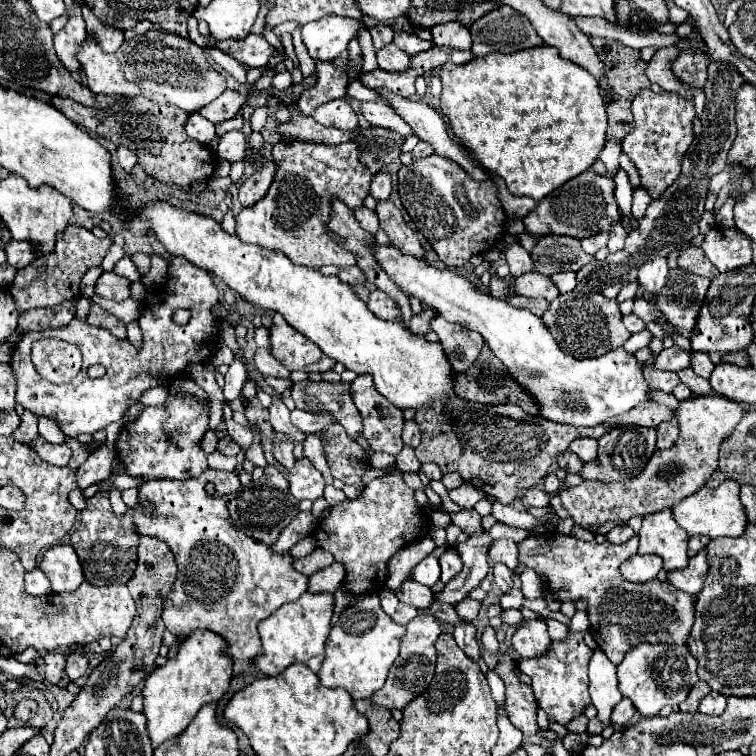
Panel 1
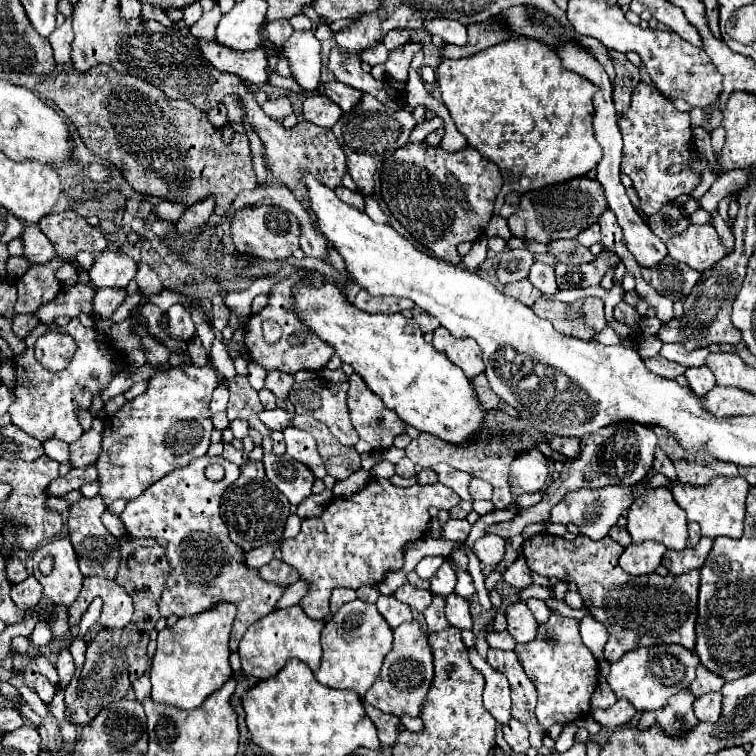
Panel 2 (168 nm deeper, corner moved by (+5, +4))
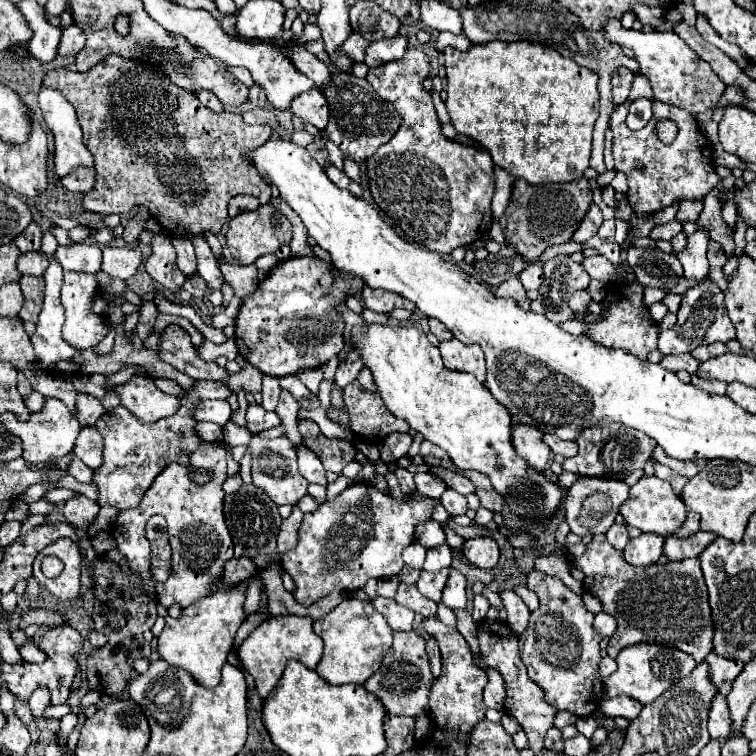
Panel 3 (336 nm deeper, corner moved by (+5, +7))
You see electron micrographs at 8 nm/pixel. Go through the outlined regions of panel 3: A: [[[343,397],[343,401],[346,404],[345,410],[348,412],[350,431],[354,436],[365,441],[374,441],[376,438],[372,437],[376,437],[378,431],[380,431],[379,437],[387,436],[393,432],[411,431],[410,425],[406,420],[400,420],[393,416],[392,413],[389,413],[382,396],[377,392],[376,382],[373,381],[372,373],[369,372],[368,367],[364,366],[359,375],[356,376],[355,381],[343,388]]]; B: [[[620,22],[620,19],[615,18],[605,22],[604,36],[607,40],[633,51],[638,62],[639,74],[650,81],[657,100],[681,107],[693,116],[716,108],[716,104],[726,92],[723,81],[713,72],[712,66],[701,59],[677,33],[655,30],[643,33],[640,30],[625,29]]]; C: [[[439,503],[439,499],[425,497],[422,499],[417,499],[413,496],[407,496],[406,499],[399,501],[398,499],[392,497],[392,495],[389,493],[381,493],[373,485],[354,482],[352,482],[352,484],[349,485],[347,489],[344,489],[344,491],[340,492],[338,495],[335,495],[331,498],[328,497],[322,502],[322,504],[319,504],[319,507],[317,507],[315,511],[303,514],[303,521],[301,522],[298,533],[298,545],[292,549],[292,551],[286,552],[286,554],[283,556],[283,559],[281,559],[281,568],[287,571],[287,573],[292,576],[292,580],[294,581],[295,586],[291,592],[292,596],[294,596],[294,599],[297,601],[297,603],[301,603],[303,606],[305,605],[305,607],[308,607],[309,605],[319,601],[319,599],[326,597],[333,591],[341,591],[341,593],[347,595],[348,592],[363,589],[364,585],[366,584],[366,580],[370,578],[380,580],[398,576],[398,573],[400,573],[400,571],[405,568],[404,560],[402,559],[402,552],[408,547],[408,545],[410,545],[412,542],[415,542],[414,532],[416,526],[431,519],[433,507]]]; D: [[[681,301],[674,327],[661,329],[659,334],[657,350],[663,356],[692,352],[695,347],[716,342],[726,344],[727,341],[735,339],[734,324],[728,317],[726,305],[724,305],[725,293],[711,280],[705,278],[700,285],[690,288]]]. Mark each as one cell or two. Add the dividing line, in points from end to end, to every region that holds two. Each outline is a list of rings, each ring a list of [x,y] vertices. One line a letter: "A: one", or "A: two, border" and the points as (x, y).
A: one
B: one
C: one
D: one

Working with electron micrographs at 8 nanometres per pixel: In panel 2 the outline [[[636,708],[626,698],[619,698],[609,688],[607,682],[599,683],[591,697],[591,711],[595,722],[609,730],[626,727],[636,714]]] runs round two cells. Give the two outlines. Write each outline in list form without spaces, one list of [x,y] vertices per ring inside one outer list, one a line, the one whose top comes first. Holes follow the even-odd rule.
[[[607,682],[599,683],[591,697],[591,709],[609,708],[616,699],[617,696],[614,695]]]
[[[619,698],[609,708],[591,709],[589,716],[592,716],[594,721],[600,724],[600,727],[615,731],[629,725],[636,713],[636,708],[628,699]]]

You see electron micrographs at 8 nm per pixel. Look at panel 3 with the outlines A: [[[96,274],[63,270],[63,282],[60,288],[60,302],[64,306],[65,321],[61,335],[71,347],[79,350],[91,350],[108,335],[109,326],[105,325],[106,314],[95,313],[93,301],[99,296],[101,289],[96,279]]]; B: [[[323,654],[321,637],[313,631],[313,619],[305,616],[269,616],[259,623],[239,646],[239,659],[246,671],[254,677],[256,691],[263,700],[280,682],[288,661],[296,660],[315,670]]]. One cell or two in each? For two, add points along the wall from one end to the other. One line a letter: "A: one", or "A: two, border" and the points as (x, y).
A: one
B: one

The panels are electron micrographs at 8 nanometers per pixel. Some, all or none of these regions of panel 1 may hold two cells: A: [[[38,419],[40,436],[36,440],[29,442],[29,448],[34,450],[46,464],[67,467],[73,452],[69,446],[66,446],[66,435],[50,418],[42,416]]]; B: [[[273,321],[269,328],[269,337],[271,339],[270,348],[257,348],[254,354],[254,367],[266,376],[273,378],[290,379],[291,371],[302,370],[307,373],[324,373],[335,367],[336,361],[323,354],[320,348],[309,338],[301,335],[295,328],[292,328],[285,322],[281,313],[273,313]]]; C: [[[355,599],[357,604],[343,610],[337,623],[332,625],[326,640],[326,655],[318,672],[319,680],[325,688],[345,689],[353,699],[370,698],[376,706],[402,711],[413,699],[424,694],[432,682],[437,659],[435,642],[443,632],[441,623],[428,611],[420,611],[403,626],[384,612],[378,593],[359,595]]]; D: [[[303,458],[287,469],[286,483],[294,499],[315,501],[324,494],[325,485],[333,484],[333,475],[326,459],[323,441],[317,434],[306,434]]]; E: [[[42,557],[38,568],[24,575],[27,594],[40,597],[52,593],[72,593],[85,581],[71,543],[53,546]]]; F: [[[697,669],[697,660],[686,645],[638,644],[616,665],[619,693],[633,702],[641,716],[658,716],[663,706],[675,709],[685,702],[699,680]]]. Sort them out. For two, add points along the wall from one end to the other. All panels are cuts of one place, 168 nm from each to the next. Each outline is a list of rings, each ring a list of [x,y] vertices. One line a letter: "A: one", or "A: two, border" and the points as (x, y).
A: two, border (40, 436), (50, 443), (65, 444)
B: two, border (269, 348), (270, 353), (290, 371)
C: two, border (406, 626), (399, 640), (396, 658), (382, 685), (370, 697)
D: two, border (304, 457), (321, 474), (326, 484)
E: two, border (38, 566), (48, 579), (52, 592)
F: one

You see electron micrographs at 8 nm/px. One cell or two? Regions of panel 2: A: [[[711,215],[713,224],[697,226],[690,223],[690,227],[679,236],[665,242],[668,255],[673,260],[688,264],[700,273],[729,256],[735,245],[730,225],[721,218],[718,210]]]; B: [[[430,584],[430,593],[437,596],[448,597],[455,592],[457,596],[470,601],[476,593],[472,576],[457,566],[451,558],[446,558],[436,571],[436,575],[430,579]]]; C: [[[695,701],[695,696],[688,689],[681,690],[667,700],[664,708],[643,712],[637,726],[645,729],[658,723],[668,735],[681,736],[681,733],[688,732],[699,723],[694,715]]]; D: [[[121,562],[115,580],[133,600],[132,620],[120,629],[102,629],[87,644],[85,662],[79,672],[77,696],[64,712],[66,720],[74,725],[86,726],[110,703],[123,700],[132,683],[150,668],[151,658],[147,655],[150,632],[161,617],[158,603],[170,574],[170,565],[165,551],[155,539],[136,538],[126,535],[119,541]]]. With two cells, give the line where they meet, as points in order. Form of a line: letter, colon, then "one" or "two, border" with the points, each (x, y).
A: two, border (713, 224), (713, 228), (721, 242), (729, 251)
B: two, border (445, 560), (449, 563), (456, 576), (454, 591)
C: one
D: one

